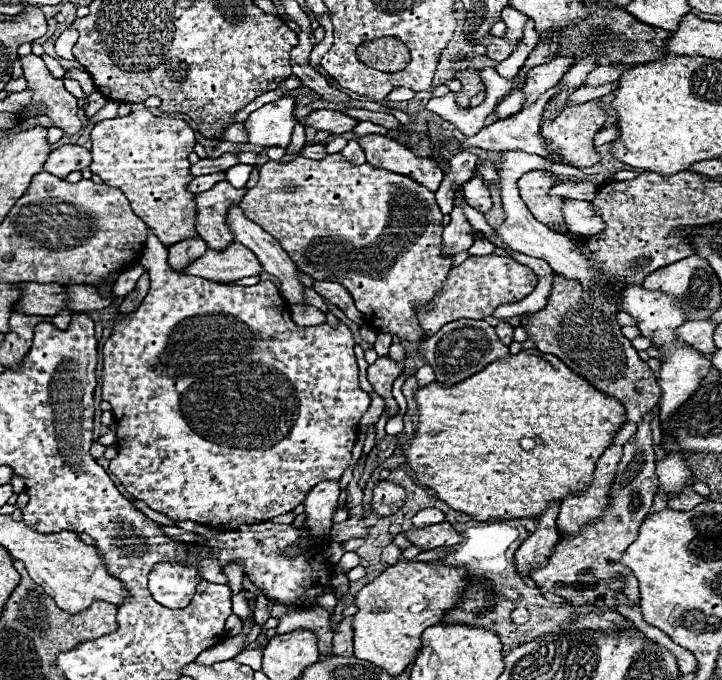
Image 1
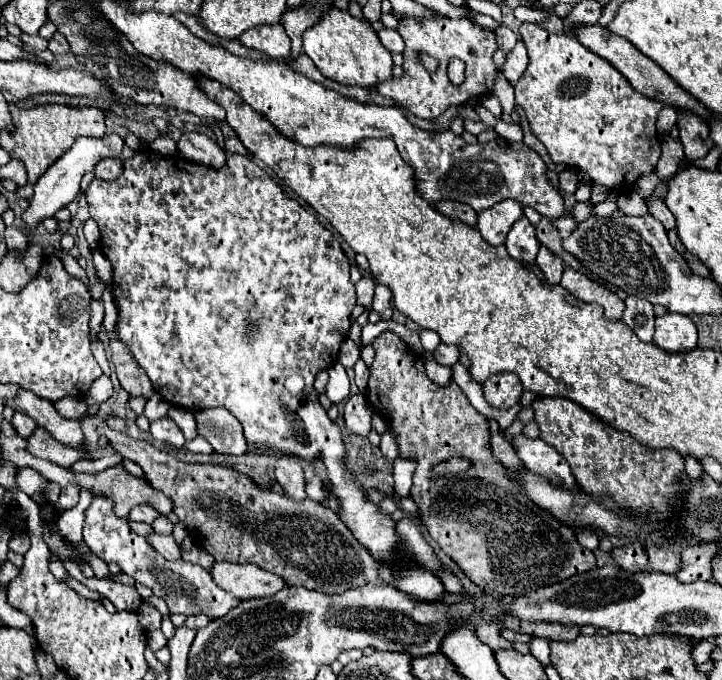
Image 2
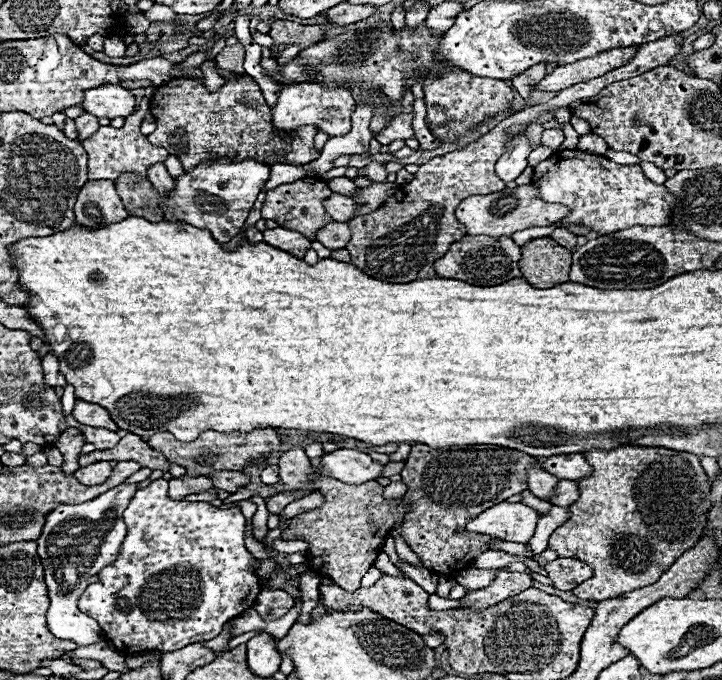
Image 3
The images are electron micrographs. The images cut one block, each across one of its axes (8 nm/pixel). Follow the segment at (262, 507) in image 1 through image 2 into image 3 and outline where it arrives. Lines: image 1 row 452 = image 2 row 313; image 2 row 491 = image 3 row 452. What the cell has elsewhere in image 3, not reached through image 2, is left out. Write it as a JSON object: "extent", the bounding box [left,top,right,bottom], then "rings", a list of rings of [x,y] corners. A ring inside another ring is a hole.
{"extent":[320,448,382,486],"rings":[[[340,448],[336,452],[324,454],[320,464],[322,476],[336,478],[352,486],[376,480],[380,472],[382,472],[382,464],[374,462],[368,454],[360,450],[348,450],[348,448]]]}

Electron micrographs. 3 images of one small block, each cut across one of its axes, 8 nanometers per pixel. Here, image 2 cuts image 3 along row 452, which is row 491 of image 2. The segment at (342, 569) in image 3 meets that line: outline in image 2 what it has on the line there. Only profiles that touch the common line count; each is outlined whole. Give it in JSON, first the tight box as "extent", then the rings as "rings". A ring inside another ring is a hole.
{"extent":[276,456,306,500],"rings":[[[282,456],[276,462],[276,482],[280,484],[280,488],[284,490],[284,494],[290,500],[304,500],[306,498],[304,474],[302,474],[302,466],[296,458]]]}

